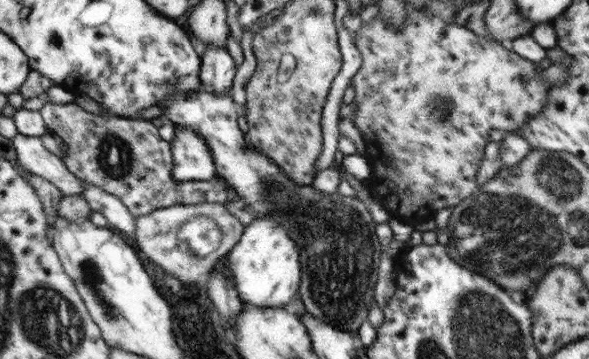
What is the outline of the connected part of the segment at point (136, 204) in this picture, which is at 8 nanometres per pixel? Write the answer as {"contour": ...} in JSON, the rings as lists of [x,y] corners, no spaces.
{"contour":[[[76,102],[45,103],[40,113],[51,134],[62,138],[68,153],[65,166],[86,183],[94,184],[115,195],[135,217],[176,204],[223,204],[225,186],[217,178],[205,181],[183,181],[174,177],[170,142],[161,139],[158,128],[145,119],[124,119],[116,115],[95,115]]]}

